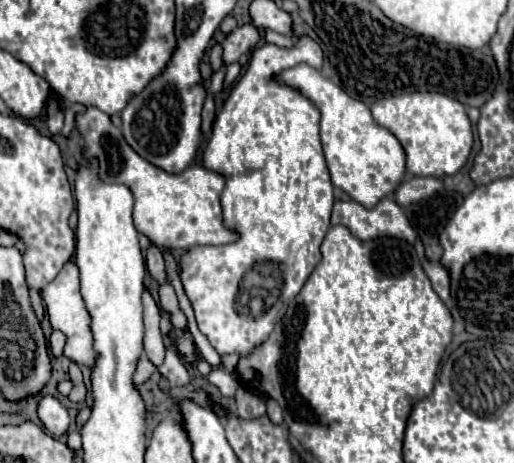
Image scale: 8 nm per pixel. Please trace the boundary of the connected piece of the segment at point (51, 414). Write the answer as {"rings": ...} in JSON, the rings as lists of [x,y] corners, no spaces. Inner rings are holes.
{"rings":[[[44,394],[38,402],[38,418],[42,420],[44,428],[54,436],[64,436],[70,424],[66,408],[50,394]]]}

